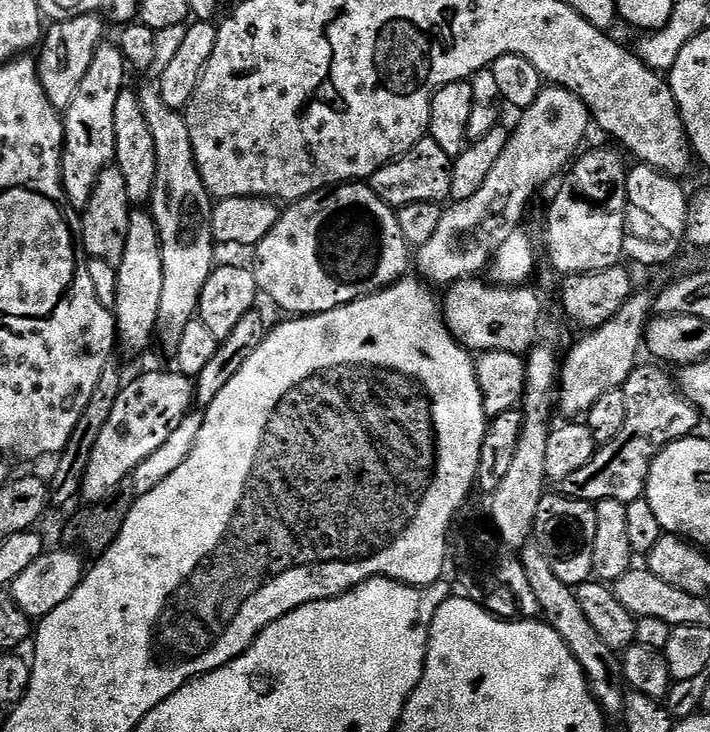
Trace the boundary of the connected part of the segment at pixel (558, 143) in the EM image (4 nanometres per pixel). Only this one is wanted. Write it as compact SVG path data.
M555 86L541 87L538 98L534 98L534 106L523 109L519 116L520 121L517 122L516 129L511 129L506 142L506 150L502 150L502 155L498 157L494 170L490 170L482 190L476 191L465 200L449 203L444 208L442 222L437 232L431 236L430 242L415 249L414 268L421 272L419 275L429 285L451 286L458 280L479 277L480 271L483 268L485 271L491 265L492 258L502 246L502 242L506 242L506 238L510 238L510 234L514 234L523 225L520 223L524 220L524 211L527 210L528 203L535 198L536 191L547 180L555 181L573 163L574 157L581 151L580 143L583 142L588 127L591 129L594 124L592 114L582 102L582 98L578 98L570 90Z

